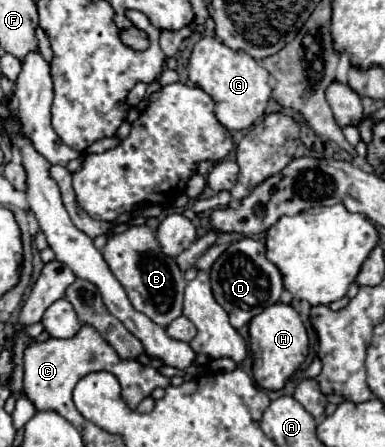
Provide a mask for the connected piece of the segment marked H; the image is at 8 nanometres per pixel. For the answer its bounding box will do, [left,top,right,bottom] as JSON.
[249,304,309,390]

